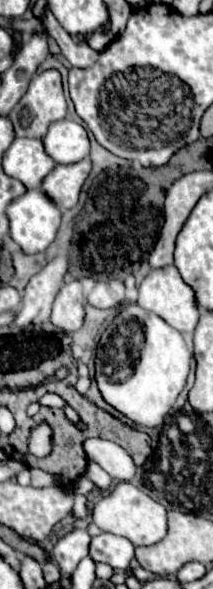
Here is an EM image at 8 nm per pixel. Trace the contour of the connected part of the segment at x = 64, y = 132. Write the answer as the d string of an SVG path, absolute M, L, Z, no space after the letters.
M56 120L44 136L44 148L58 164L74 164L88 156L90 140L78 122Z

